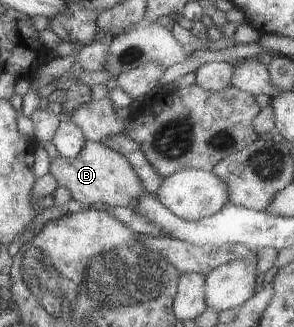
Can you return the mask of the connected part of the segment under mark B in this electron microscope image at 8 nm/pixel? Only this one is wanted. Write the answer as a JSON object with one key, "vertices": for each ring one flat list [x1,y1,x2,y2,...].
{"vertices":[[85,140,75,157,67,159,58,155,49,160,48,173,55,178,58,186,66,187,70,197,79,201,84,208,125,206,137,211,136,201,146,192,126,157,101,142]]}

